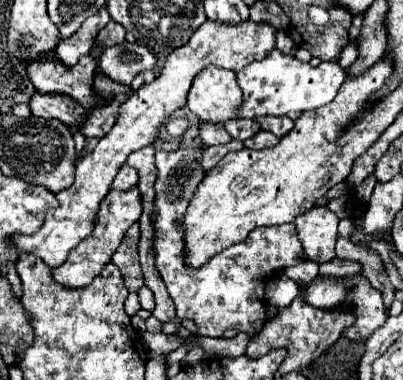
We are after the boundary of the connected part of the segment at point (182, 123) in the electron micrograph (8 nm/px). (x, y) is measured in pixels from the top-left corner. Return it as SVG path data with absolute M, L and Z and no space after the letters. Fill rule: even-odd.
M170 118L170 122L166 124L166 132L170 136L174 136L174 138L180 138L186 128L188 128L188 120L186 118Z

